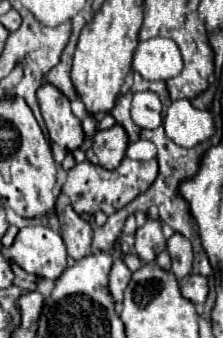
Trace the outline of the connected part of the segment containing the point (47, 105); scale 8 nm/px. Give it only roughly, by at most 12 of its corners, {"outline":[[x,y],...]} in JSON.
{"outline":[[49,83],[37,91],[49,139],[67,153],[85,133],[69,99]]}

